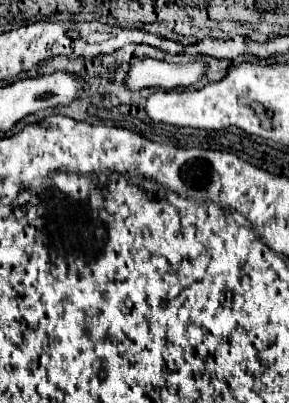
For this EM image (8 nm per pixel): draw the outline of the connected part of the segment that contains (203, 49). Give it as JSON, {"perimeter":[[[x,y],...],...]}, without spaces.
{"perimeter":[[[237,35],[235,39],[213,39],[213,37],[205,37],[193,45],[183,45],[183,43],[175,43],[171,39],[165,39],[165,43],[161,45],[161,49],[165,51],[175,51],[177,53],[185,53],[185,55],[211,55],[211,57],[219,57],[219,59],[235,59],[239,55],[247,53],[247,37]]]}

